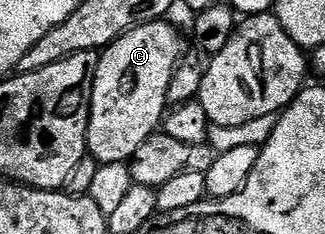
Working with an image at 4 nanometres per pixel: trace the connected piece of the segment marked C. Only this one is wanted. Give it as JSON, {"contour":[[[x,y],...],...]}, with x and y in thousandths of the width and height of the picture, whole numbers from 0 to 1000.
{"contour":[[[508,81],[471,85],[452,103],[422,103],[375,154],[360,154],[342,188],[311,209],[302,278],[289,303],[289,363],[277,406],[277,517],[265,560],[265,641],[305,705],[391,692],[412,671],[418,641],[443,624],[452,590],[477,577],[517,474],[517,350],[548,261],[563,244],[560,171],[529,107]]]}

